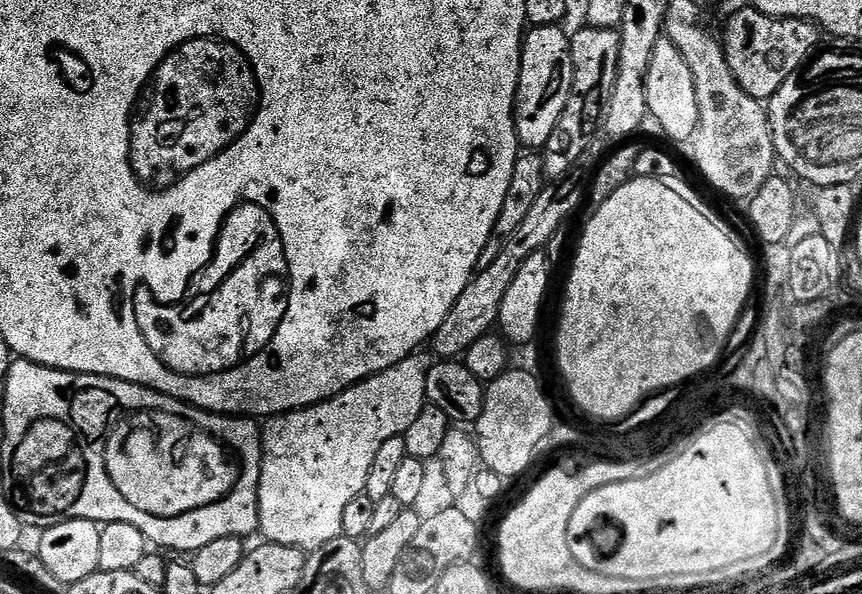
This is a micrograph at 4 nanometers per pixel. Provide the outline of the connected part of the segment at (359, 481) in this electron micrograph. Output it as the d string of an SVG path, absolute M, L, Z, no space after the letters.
M417 351L402 362L342 390L329 400L311 404L308 408L296 408L293 412L284 412L263 421L260 444L264 453L258 486L258 532L264 535L261 537L267 543L294 546L307 554L344 535L342 513L351 500L364 495L366 478L370 478L370 466L382 442L403 436L426 405L426 374L430 374L434 360L425 352Z

